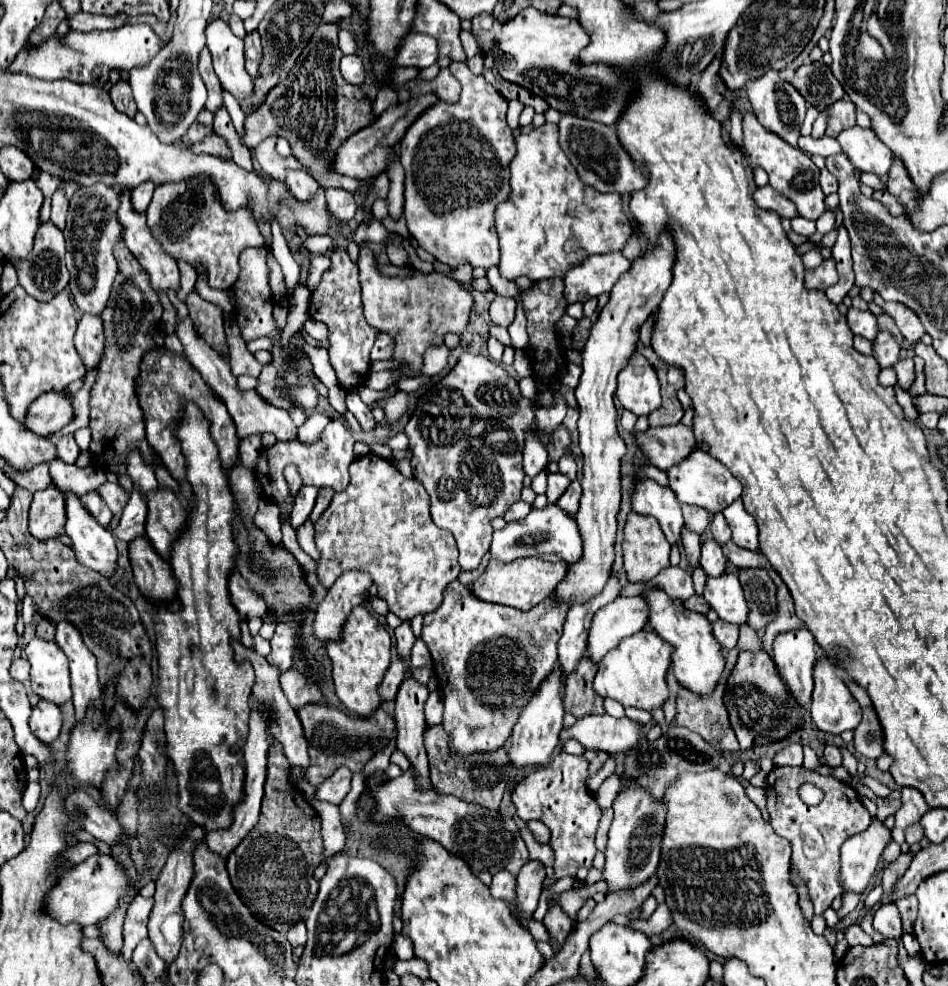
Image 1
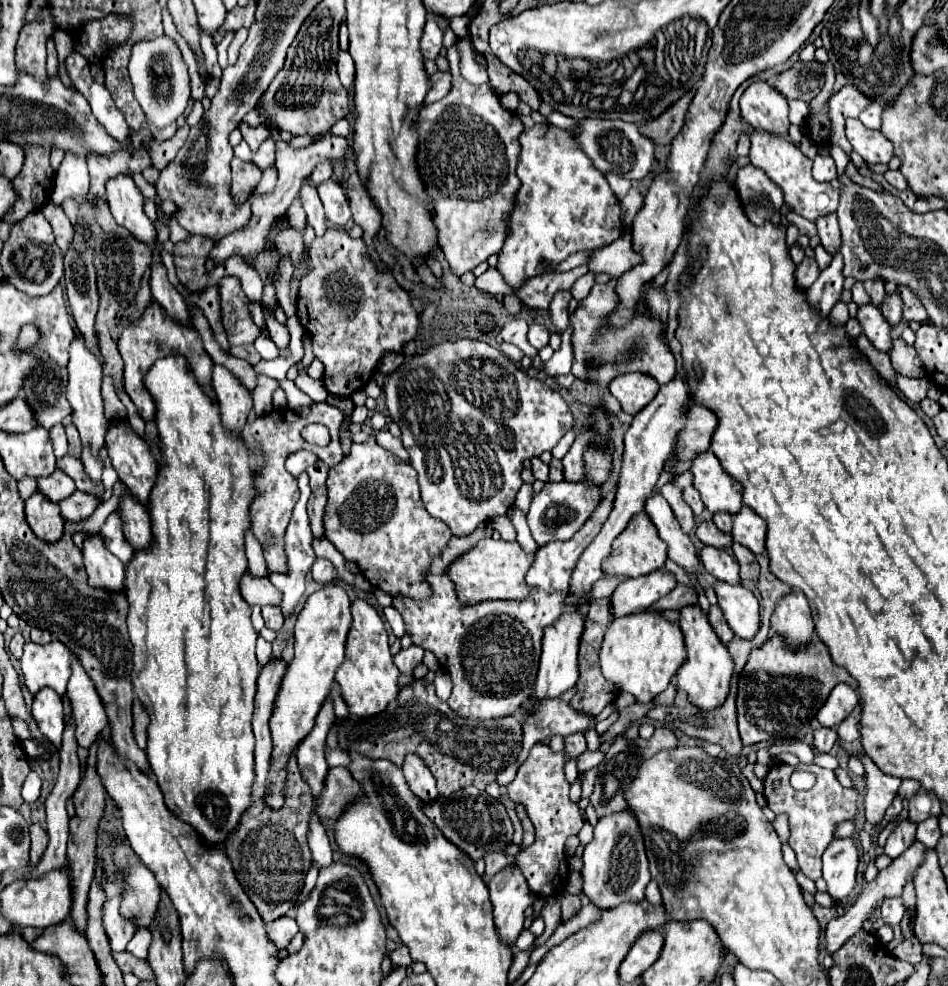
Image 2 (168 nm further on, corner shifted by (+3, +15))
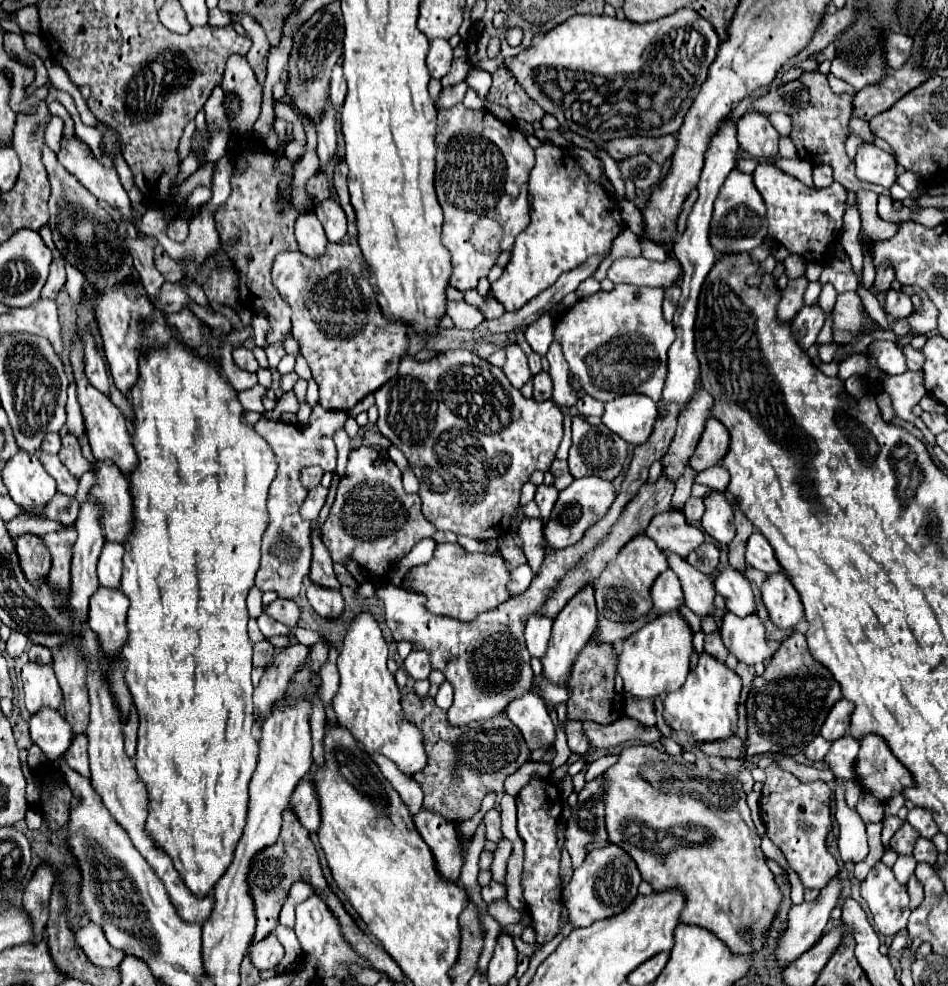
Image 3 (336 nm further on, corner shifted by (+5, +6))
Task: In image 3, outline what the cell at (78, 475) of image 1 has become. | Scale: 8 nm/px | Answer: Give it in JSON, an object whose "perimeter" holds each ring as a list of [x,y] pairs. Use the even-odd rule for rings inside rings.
{"perimeter":[[[56,493],[52,497],[52,501],[48,503],[48,509],[44,509],[44,517],[46,519],[52,519],[52,521],[58,521],[62,525],[70,525],[70,523],[76,521],[78,507],[80,505],[78,505],[78,501],[74,497]]]}

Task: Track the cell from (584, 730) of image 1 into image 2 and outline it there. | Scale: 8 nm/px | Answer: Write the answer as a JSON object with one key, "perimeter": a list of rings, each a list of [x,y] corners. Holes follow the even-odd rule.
{"perimeter":[[[528,698],[522,702],[522,728],[524,728],[524,744],[522,754],[528,756],[530,748],[542,740],[548,740],[554,734],[574,734],[594,728],[594,718],[578,716],[562,698],[538,700]]]}

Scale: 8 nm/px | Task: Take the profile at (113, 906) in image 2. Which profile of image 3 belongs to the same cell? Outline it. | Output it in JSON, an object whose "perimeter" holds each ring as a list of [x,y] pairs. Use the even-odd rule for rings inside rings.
{"perimeter":[[[88,923],[76,933],[76,941],[84,949],[84,953],[90,957],[90,961],[100,967],[118,967],[126,955],[122,953],[122,949],[114,949],[112,945],[108,945],[100,925]]]}

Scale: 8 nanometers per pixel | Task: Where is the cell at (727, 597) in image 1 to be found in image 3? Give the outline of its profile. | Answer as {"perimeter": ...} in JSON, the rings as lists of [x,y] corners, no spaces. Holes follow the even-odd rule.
{"perimeter":[[[726,611],[720,633],[726,649],[746,665],[762,663],[772,655],[766,645],[766,633],[758,615],[736,617],[734,613]]]}

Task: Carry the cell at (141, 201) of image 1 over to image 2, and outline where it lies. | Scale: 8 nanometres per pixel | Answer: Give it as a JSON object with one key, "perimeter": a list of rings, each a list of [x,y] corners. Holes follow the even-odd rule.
{"perimeter":[[[168,36],[134,44],[130,58],[130,80],[134,84],[134,96],[140,102],[142,110],[146,112],[146,118],[158,128],[176,122],[176,118],[188,106],[188,98],[190,98],[188,68],[182,60],[176,42]]]}

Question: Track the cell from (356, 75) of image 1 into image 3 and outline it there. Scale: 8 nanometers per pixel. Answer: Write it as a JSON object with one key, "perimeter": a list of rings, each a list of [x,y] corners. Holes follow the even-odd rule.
{"perimeter":[[[336,65],[332,73],[332,81],[330,81],[330,101],[336,109],[340,109],[344,103],[344,97],[346,97],[346,81],[342,75],[342,67]]]}

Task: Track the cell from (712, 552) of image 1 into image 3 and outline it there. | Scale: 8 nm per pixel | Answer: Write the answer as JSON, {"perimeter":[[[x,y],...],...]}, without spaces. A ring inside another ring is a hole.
{"perimeter":[[[732,567],[722,569],[714,577],[714,587],[716,587],[716,593],[720,593],[724,597],[728,611],[736,613],[738,617],[746,617],[750,613],[756,613],[750,583],[740,571],[736,571]]]}

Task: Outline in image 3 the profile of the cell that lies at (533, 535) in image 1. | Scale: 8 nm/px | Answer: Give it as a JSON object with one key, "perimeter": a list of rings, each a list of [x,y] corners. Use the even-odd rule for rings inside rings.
{"perimeter":[[[582,477],[582,479],[574,479],[572,485],[568,485],[566,489],[560,491],[558,501],[544,525],[544,539],[548,541],[548,545],[552,545],[552,549],[562,549],[568,545],[574,545],[576,541],[582,539],[584,531],[594,525],[598,519],[604,517],[604,513],[610,509],[612,501],[616,497],[616,491],[612,487],[612,483],[600,479],[600,477]]]}

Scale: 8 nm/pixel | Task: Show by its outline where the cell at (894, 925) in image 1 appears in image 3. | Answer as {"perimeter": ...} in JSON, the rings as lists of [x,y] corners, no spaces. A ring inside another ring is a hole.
{"perimeter":[[[882,861],[876,863],[864,879],[862,897],[866,899],[874,917],[874,925],[882,935],[892,937],[906,929],[910,917],[906,887],[894,879],[892,869]]]}

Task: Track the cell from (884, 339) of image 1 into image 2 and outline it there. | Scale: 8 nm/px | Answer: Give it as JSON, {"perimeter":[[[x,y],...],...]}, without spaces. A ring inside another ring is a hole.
{"perimeter":[[[896,292],[888,294],[884,298],[884,302],[880,304],[880,310],[886,316],[886,320],[890,322],[890,326],[896,326],[902,320],[902,298]]]}

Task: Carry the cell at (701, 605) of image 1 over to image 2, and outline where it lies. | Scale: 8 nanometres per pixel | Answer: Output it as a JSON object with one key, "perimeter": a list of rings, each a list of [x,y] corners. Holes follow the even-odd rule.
{"perimeter":[[[678,584],[676,590],[670,592],[670,596],[664,596],[662,600],[654,602],[652,604],[652,610],[656,610],[656,612],[664,612],[664,610],[672,610],[672,608],[678,608],[680,610],[680,608],[684,608],[684,606],[696,602],[696,600],[698,600],[698,596],[696,596],[694,590]]]}

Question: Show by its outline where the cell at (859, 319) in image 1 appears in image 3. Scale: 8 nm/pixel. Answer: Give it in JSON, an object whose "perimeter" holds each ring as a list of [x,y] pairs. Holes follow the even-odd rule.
{"perimeter":[[[874,339],[868,345],[868,353],[872,353],[872,357],[876,357],[876,365],[886,371],[888,375],[900,375],[906,371],[906,359],[902,355],[902,349],[892,343],[892,341],[882,341],[882,339]]]}

